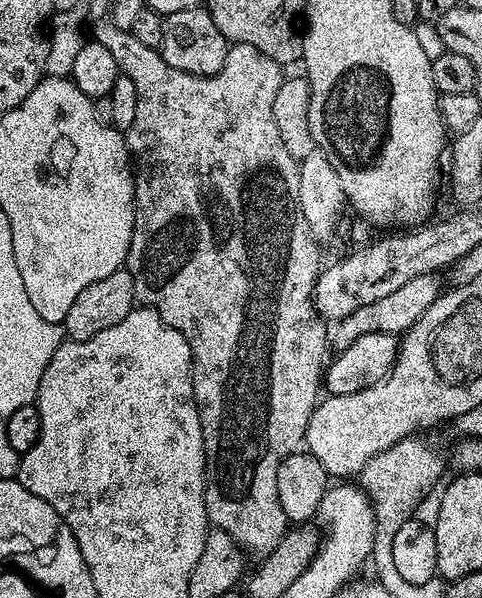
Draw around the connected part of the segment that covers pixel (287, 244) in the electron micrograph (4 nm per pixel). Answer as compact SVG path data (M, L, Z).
M108 16L95 18L93 29L91 21L91 37L111 51L119 73L131 79L138 96L134 122L125 133L125 144L136 165L133 178L133 234L127 262L135 283L135 298L142 306L155 310L163 323L178 329L191 347L193 394L197 400L205 444L205 506L209 524L214 529L227 531L227 535L231 535L242 550L250 554L253 552L254 558L260 559L285 538L287 522L283 507L279 507L279 463L302 448L307 423L319 404L317 392L320 394L323 389L323 366L327 361L327 325L313 307L313 288L323 268L323 260L317 250L320 249L318 242L314 241L307 227L307 219L303 219L303 211L299 207L299 163L283 145L283 135L279 135L279 127L275 124L275 94L283 80L283 69L275 59L263 55L263 51L250 45L233 43L227 51L227 63L223 63L218 73L210 77L191 75L187 71L179 71L179 67L171 67L171 63L161 58L158 50L139 43L130 30L115 27Z

